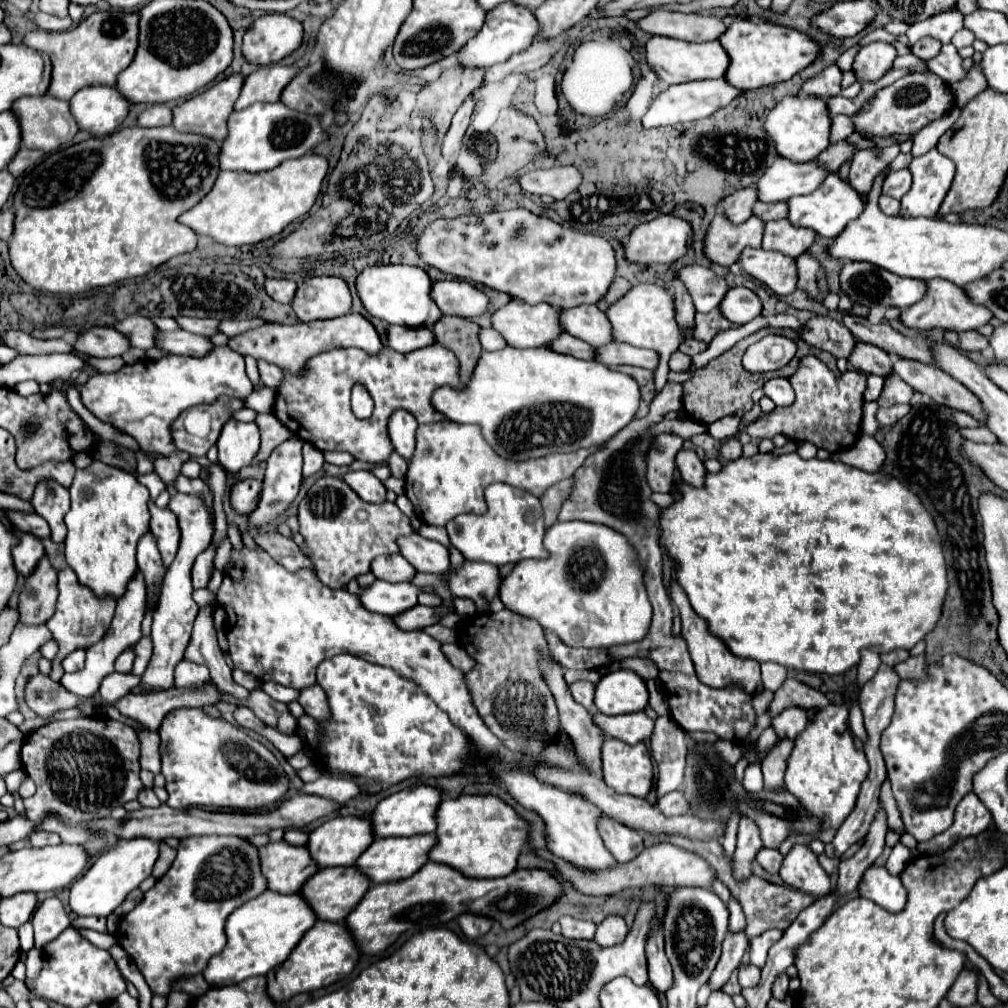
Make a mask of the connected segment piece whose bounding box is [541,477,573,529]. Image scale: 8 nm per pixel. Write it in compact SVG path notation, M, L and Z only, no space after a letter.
M573 477L555 483L553 487L549 487L549 489L543 493L541 505L543 505L543 511L545 511L545 527L547 527L547 529L557 521L559 509L561 509L561 505L569 499L571 491L573 491Z

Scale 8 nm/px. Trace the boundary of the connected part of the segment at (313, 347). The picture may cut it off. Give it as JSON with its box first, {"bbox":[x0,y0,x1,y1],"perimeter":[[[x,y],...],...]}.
{"bbox":[227,313,381,373],"perimeter":[[[349,313],[349,315],[343,315],[343,317],[337,317],[337,319],[327,319],[327,321],[309,321],[309,323],[297,323],[297,325],[279,325],[279,323],[265,323],[257,329],[249,329],[241,335],[235,335],[229,339],[227,343],[231,349],[235,349],[237,353],[241,355],[251,355],[255,359],[265,359],[267,363],[273,363],[285,371],[293,371],[293,373],[299,373],[303,369],[303,365],[307,363],[307,359],[323,353],[323,351],[331,351],[331,349],[339,349],[339,347],[359,347],[359,349],[365,349],[367,353],[375,355],[379,349],[381,349],[381,339],[377,335],[377,331],[373,329],[373,325],[361,317],[361,315],[355,315],[355,313]]]}

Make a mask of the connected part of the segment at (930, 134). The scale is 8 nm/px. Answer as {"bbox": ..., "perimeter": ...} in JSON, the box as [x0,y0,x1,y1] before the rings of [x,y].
{"bbox":[911,106,961,157],"perimeter":[[[955,106],[949,113],[922,128],[913,140],[911,150],[913,157],[923,155],[932,148],[935,148],[939,137],[953,126],[953,123],[959,118],[960,114],[961,109]]]}

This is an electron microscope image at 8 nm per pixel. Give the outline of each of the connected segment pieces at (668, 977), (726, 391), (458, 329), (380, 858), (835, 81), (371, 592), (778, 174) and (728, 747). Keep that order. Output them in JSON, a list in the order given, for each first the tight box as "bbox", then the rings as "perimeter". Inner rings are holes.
[{"bbox":[647,931,673,993],"perimeter":[[[651,931],[647,941],[647,961],[649,961],[649,983],[657,993],[667,993],[673,987],[673,971],[663,951],[663,933]]]},{"bbox":[683,329,839,425],"perimeter":[[[763,329],[763,331],[757,331],[757,333],[753,333],[753,335],[745,337],[745,339],[741,339],[739,343],[735,343],[729,351],[725,351],[723,355],[719,355],[719,357],[717,357],[715,361],[711,361],[707,367],[695,371],[695,375],[693,375],[687,383],[683,383],[683,409],[685,409],[685,415],[687,415],[689,419],[697,421],[697,423],[709,425],[709,423],[713,423],[713,421],[717,421],[717,419],[721,419],[721,417],[725,417],[725,415],[735,415],[739,409],[751,411],[751,407],[753,407],[753,405],[751,405],[751,393],[753,393],[755,389],[759,389],[759,387],[763,387],[763,383],[767,383],[767,381],[773,379],[773,377],[791,377],[791,375],[797,371],[799,361],[801,361],[805,355],[815,355],[815,357],[821,359],[833,373],[839,375],[839,371],[837,371],[837,367],[835,367],[835,357],[831,357],[831,353],[827,353],[827,351],[821,351],[821,349],[815,349],[815,347],[807,345],[803,339],[797,339],[795,331],[791,331],[791,329]],[[769,333],[777,333],[777,335],[783,335],[783,337],[793,339],[793,341],[797,343],[797,355],[795,355],[795,359],[793,359],[789,365],[785,365],[783,369],[771,371],[771,373],[749,373],[749,371],[745,371],[745,369],[741,367],[741,357],[743,357],[745,349],[747,349],[751,343],[763,339],[763,337],[769,335]]]},{"bbox":[433,317,481,381],"perimeter":[[[441,317],[433,325],[435,343],[451,349],[459,361],[459,377],[461,381],[467,381],[471,375],[471,367],[475,367],[475,361],[481,355],[481,343],[477,339],[479,327],[461,317]]]},{"bbox":[357,833,437,883],"perimeter":[[[423,833],[411,837],[381,837],[375,839],[373,845],[369,845],[369,849],[357,859],[357,867],[371,879],[371,883],[407,879],[429,861],[429,851],[433,849],[433,845],[437,845],[435,833]]]},{"bbox":[803,65,841,101],"perimeter":[[[831,65],[831,67],[827,67],[823,73],[819,73],[817,77],[813,77],[813,79],[809,79],[809,81],[805,81],[803,83],[803,93],[805,95],[813,95],[813,97],[823,97],[823,101],[825,99],[829,99],[829,97],[833,97],[833,95],[839,95],[841,93],[841,71],[837,69],[837,65]]]},{"bbox":[347,579,417,617],"perimeter":[[[375,579],[369,587],[359,587],[355,581],[347,585],[347,589],[359,597],[361,605],[371,613],[381,613],[393,617],[395,613],[403,613],[403,609],[411,609],[417,605],[417,593],[409,583],[389,583]]]},{"bbox":[757,159,827,203],"perimeter":[[[777,159],[757,179],[757,199],[765,203],[777,203],[787,201],[795,195],[813,193],[819,187],[819,183],[823,183],[825,175],[827,171],[815,161],[809,161],[807,165],[795,165],[793,161]]]},{"bbox":[715,741,741,765],"perimeter":[[[717,741],[715,749],[721,753],[721,757],[729,759],[731,765],[735,765],[739,761],[739,757],[741,757],[741,749],[733,741]]]}]

